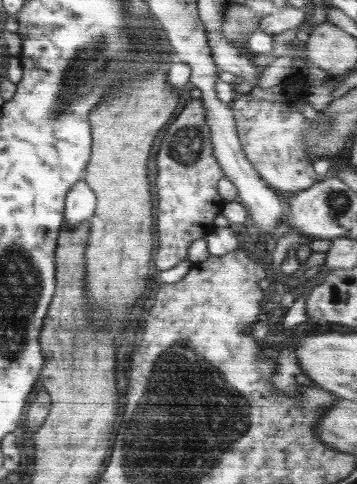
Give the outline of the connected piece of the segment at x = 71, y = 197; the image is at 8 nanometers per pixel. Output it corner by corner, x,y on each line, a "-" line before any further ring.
78,180
69,189
65,200
63,228
76,228
84,220
90,220
96,208
96,196
84,180

